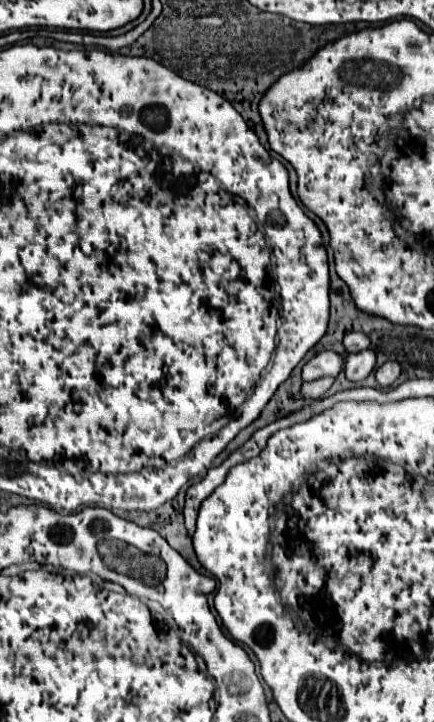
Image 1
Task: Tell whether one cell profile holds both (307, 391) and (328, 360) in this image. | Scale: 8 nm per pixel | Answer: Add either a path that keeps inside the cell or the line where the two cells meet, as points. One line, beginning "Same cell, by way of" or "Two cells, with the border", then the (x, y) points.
Two cells, with the border (305, 382), (310, 382), (314, 379), (324, 378), (327, 376), (332, 376), (335, 378)

